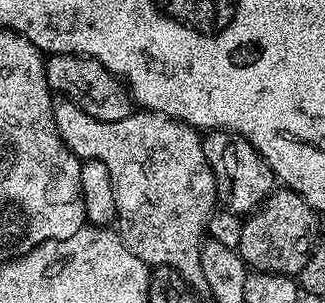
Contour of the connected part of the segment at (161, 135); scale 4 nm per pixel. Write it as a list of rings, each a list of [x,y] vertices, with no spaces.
[[[65,99],[55,100],[54,122],[64,143],[83,162],[99,161],[108,167],[116,195],[118,221],[126,224],[120,229],[122,242],[142,262],[151,267],[175,269],[191,287],[203,284],[200,267],[200,247],[208,233],[212,214],[216,209],[218,192],[212,167],[204,155],[199,130],[182,121],[175,121],[162,113],[134,111],[119,121],[94,119]]]

